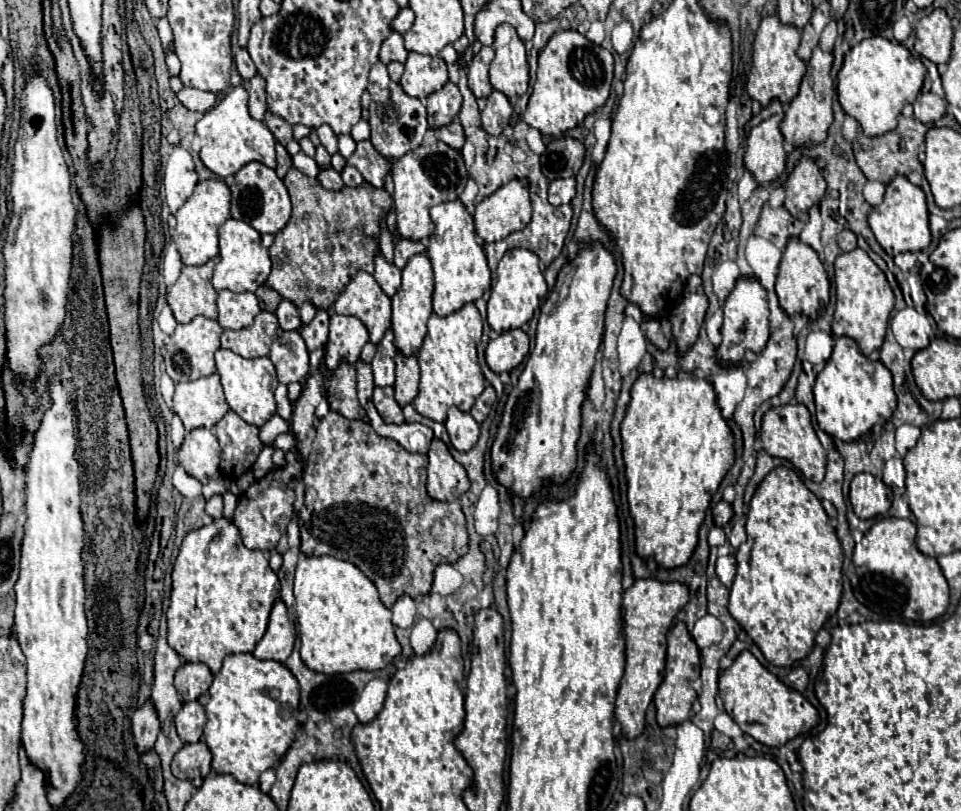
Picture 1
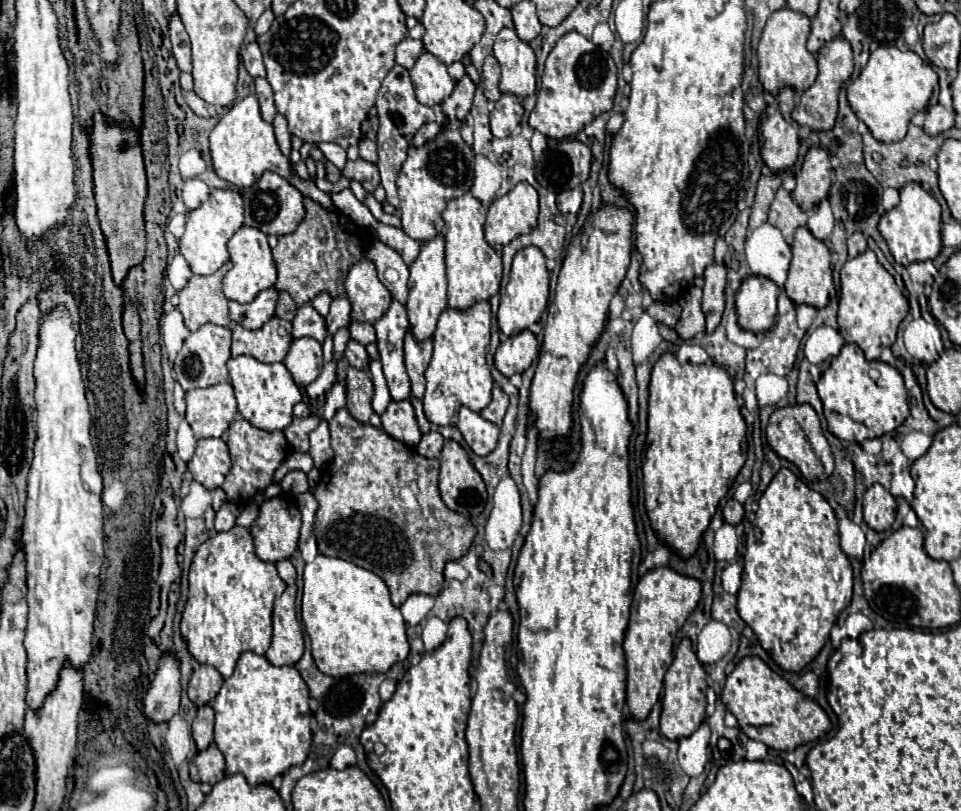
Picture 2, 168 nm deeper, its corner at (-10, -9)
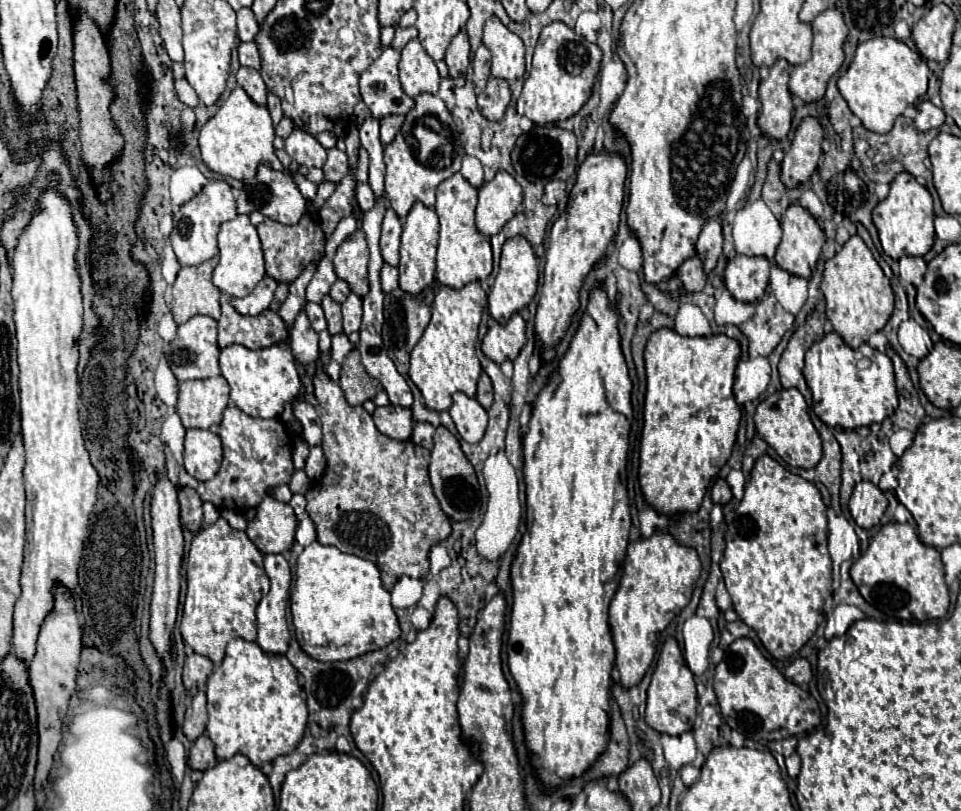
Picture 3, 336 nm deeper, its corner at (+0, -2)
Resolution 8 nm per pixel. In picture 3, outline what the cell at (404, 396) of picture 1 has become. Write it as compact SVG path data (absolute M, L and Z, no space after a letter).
M428 286L422 294L412 296L406 294L402 288L396 288L388 294L384 294L384 326L382 326L382 342L388 350L388 356L396 364L398 372L408 378L408 360L410 360L410 350L418 344L420 336L424 334L428 322L430 322L430 306L434 300L434 286Z

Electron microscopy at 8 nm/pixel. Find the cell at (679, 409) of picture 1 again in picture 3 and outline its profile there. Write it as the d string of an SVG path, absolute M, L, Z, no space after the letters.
M658 328L650 334L644 350L646 360L646 400L644 400L644 428L640 442L640 486L646 502L660 514L696 512L702 504L706 488L730 458L740 424L740 406L734 400L732 384L740 358L740 344L726 334L710 336L680 336L676 330Z

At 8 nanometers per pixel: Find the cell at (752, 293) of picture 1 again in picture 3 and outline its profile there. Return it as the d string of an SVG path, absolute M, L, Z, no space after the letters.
M736 254L724 270L726 288L742 302L758 302L768 288L770 262L762 256Z

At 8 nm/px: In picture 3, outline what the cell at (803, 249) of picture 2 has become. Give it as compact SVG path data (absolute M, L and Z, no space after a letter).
M798 202L790 204L782 220L782 240L776 250L776 262L790 274L810 278L818 262L826 236L816 218Z

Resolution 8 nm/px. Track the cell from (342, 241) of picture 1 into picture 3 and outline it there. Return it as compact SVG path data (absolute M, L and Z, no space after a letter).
M304 216L296 226L286 226L286 224L274 222L270 218L264 218L264 222L258 224L258 234L262 240L266 274L278 282L288 282L288 284L294 282L310 262L314 262L314 260L318 262L324 256L326 236L320 228L320 222L316 222L308 216Z

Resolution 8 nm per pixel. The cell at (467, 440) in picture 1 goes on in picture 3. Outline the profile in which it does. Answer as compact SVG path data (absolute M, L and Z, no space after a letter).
M456 392L452 398L454 398L454 404L450 406L448 412L456 424L458 434L470 444L480 442L488 424L486 410L480 406L476 398L470 398L462 392Z

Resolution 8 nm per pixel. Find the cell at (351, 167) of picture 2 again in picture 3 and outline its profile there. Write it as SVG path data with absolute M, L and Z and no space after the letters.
M328 150L328 160L322 170L328 182L338 184L348 174L348 156L340 150Z

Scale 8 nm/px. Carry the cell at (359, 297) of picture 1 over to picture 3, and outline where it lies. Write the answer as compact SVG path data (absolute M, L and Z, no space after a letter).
M360 228L338 246L334 254L334 270L338 278L348 282L352 292L358 296L368 294L368 246Z

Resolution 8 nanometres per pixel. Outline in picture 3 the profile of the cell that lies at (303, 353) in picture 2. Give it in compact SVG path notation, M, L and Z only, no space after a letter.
M304 310L294 320L294 326L292 326L292 332L290 332L290 348L292 348L294 358L300 360L302 364L316 360L318 354L320 354L318 334L310 326L310 320L308 320Z

